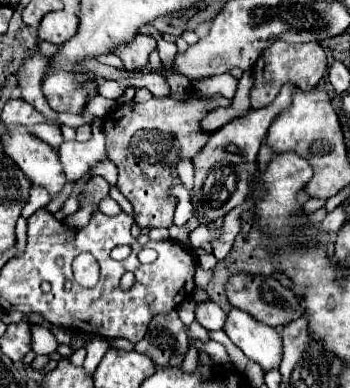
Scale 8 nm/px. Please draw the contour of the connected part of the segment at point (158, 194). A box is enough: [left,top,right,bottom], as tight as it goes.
[103,93,209,227]

